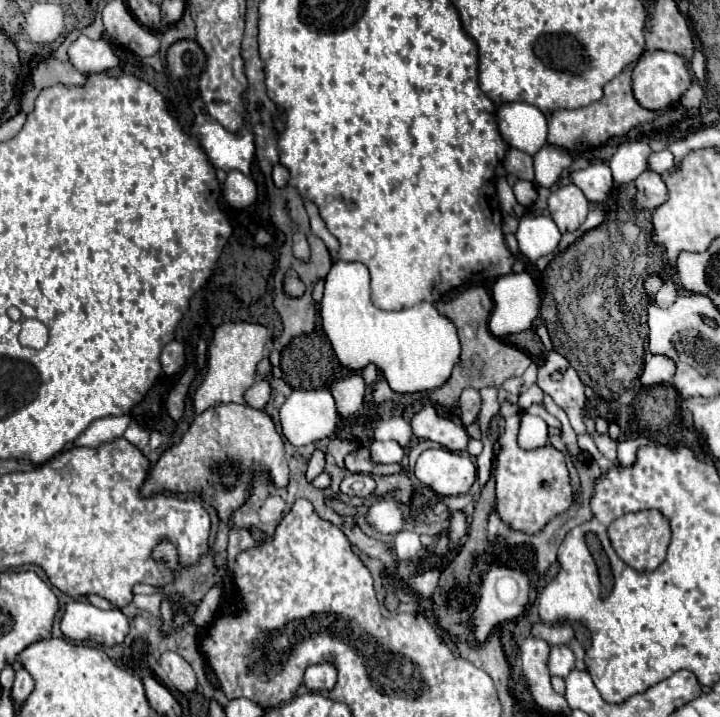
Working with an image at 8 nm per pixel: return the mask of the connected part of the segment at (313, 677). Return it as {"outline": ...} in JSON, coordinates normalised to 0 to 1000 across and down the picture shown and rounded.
{"outline":[[[438,926],[429,929],[421,946],[421,954],[432,965],[449,965],[449,962],[463,962],[468,951],[468,934],[463,926]]]}

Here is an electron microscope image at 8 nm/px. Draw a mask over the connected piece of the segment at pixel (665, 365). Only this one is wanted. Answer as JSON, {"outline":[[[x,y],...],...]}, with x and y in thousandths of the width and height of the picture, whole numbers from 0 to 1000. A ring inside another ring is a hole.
{"outline":[[[901,497],[893,513],[893,522],[888,527],[890,538],[913,538],[913,536],[929,536],[938,522],[935,502],[924,497]]]}

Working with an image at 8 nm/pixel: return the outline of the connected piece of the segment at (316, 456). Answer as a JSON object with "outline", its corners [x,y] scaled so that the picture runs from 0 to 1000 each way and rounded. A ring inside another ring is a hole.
{"outline":[[[438,628],[435,630],[435,636],[432,636],[432,642],[429,642],[429,653],[426,653],[426,669],[432,672],[440,661],[446,661],[449,658],[449,650],[451,650],[451,636],[449,636],[449,630],[443,630],[443,628]]]}

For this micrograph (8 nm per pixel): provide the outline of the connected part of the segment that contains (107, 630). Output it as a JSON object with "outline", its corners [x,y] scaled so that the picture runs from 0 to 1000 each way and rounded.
{"outline":[[[118,834],[99,837],[90,845],[85,865],[90,890],[104,895],[132,895],[157,901],[171,895],[179,881],[179,868],[168,851],[138,851]]]}

